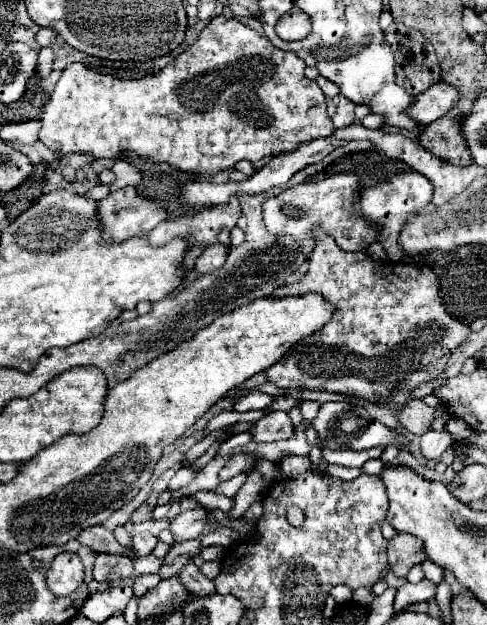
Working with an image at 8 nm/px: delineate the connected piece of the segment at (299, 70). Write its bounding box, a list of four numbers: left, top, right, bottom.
[39,16,333,178]

